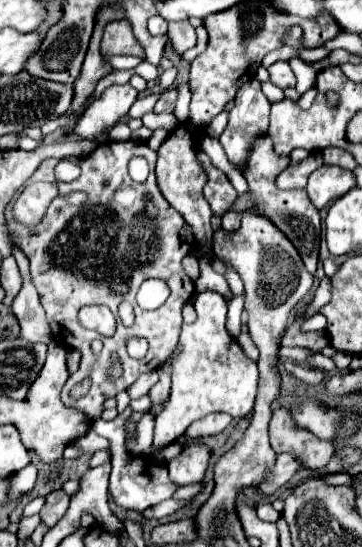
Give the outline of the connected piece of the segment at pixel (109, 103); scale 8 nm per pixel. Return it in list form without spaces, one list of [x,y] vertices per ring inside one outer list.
[[[110,86],[100,100],[96,100],[78,120],[72,134],[84,139],[92,140],[96,134],[112,128],[122,116],[128,114],[132,102],[136,100],[138,92],[130,86]]]

